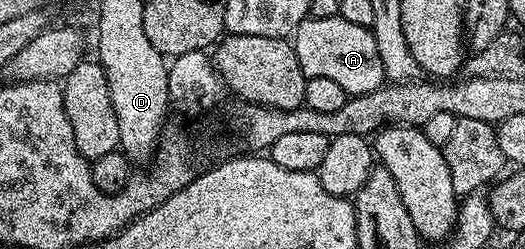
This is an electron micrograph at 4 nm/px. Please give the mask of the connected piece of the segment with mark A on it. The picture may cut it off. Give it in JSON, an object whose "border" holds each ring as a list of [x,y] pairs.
{"border":[[[340,17],[332,18],[311,18],[302,19],[297,30],[292,35],[292,45],[296,52],[296,60],[300,60],[300,68],[306,79],[324,76],[344,88],[347,96],[355,94],[367,94],[376,88],[380,88],[387,81],[384,72],[384,64],[380,60],[380,52],[376,52],[376,40],[373,29],[361,26],[360,24],[348,24],[348,20]]]}

